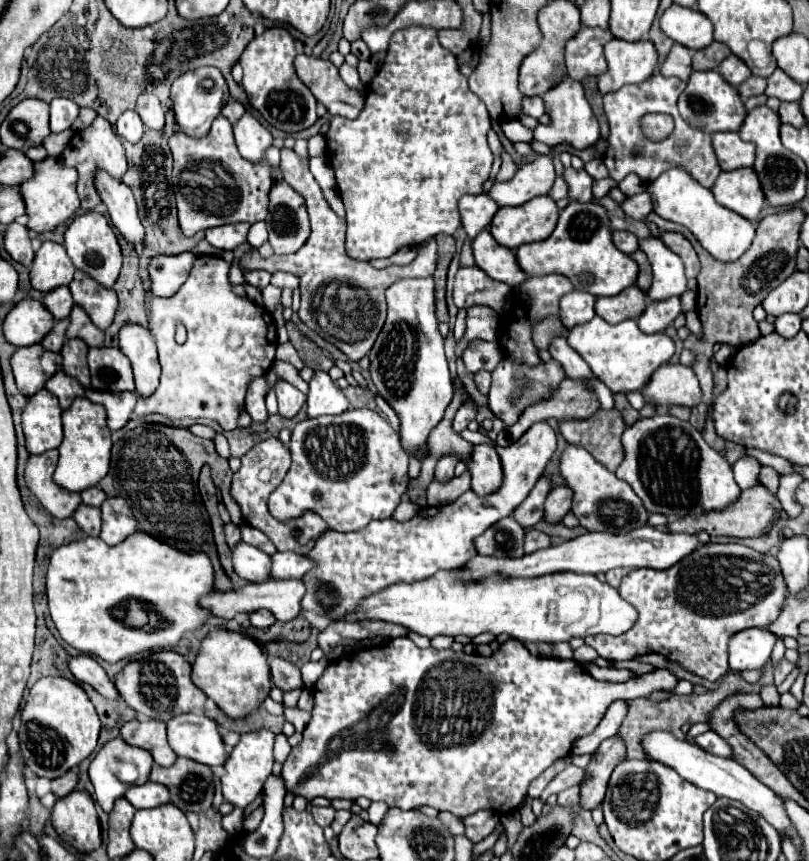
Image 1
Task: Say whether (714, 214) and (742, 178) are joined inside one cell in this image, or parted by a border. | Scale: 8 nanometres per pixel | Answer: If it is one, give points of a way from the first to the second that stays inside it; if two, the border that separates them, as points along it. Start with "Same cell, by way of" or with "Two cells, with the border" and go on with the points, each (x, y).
Two cells, with the border (710, 188), (710, 191), (714, 194), (714, 199), (722, 207), (738, 213), (738, 215), (745, 217), (748, 221), (756, 222)

